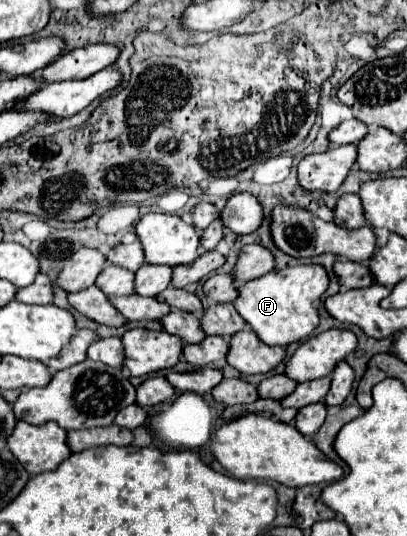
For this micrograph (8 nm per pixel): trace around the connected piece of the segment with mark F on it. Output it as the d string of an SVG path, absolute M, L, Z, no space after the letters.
M297 265L287 267L283 271L271 271L259 279L241 283L237 287L237 299L233 301L239 315L247 321L249 329L265 343L287 347L295 341L303 341L311 335L311 331L319 325L317 309L313 301L317 301L329 285L327 271L321 265Z

